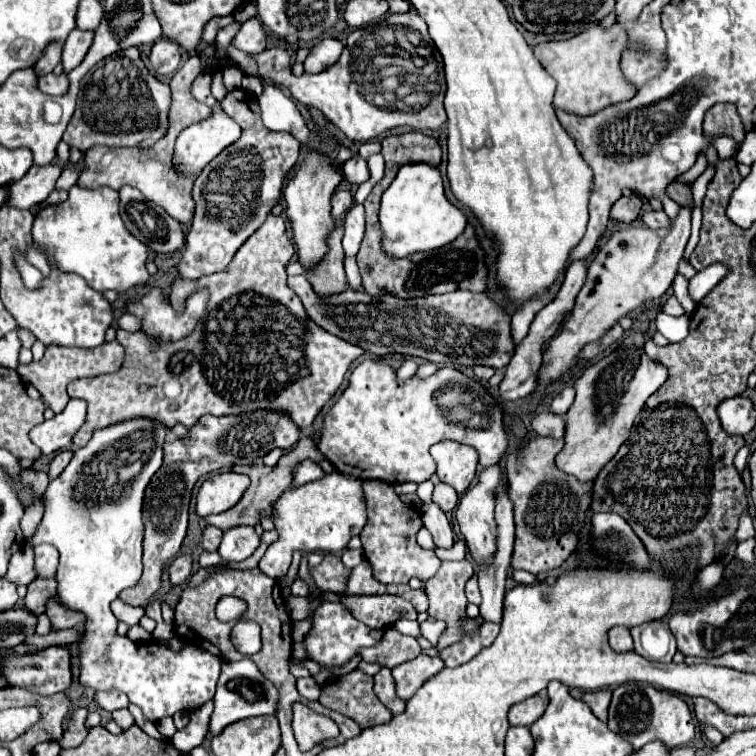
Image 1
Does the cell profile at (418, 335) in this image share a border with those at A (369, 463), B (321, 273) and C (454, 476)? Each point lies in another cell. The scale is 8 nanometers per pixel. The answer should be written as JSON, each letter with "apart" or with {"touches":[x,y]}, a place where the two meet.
{"A":{"touches":[449,366]},"B":{"touches":[317,293]},"C":"apart"}

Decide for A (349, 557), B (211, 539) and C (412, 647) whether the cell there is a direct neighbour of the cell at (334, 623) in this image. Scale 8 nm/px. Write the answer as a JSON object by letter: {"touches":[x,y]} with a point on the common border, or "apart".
{"A":"apart","B":"apart","C":{"touches":[374,644]}}

